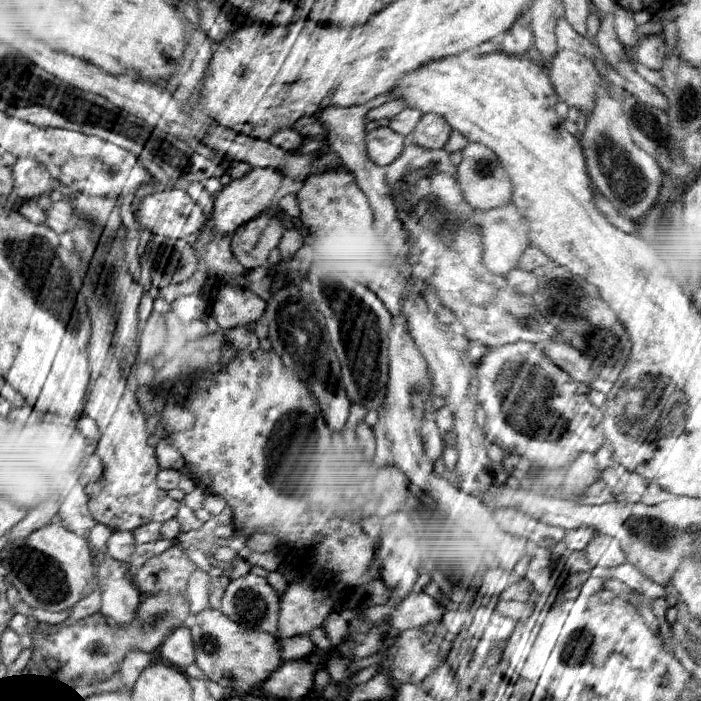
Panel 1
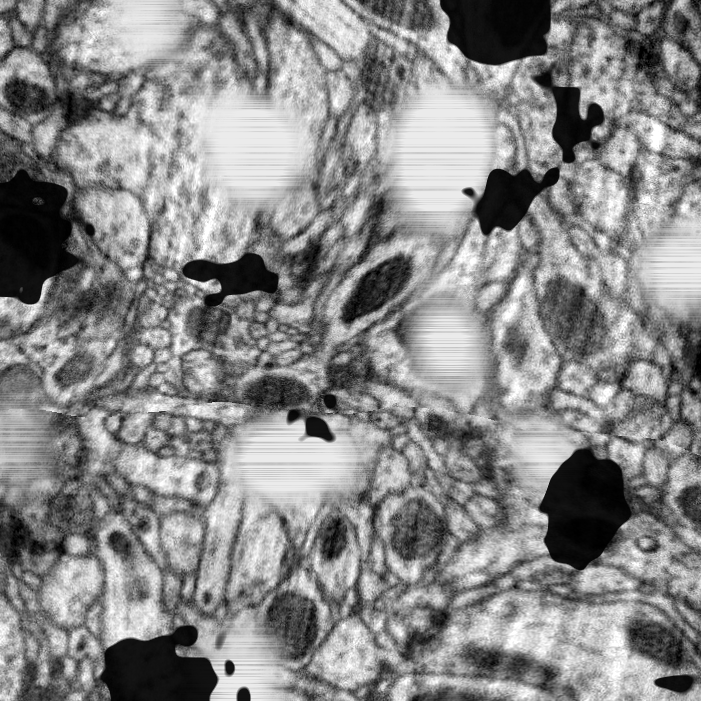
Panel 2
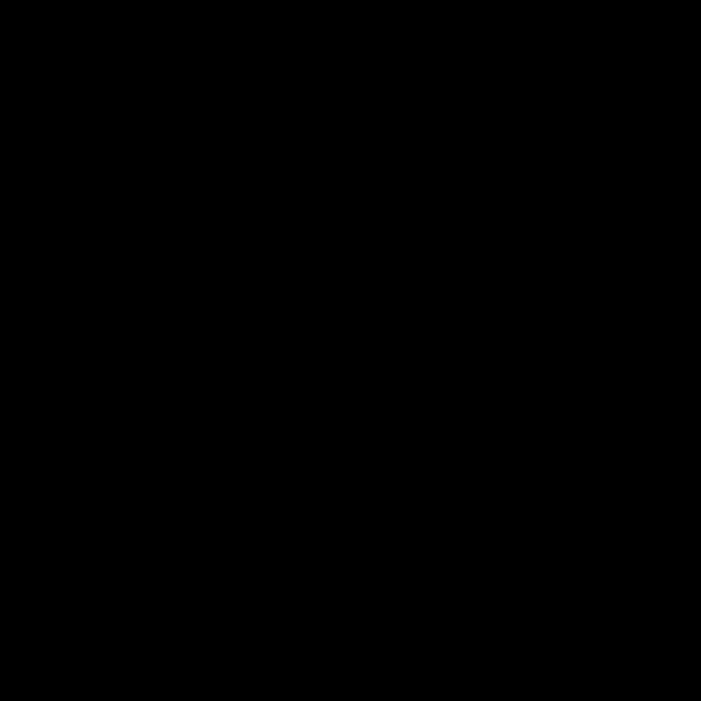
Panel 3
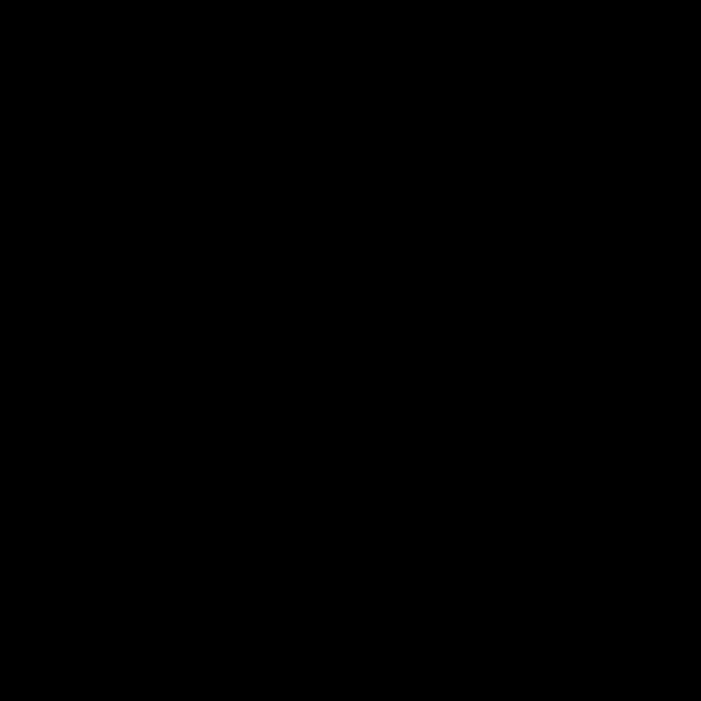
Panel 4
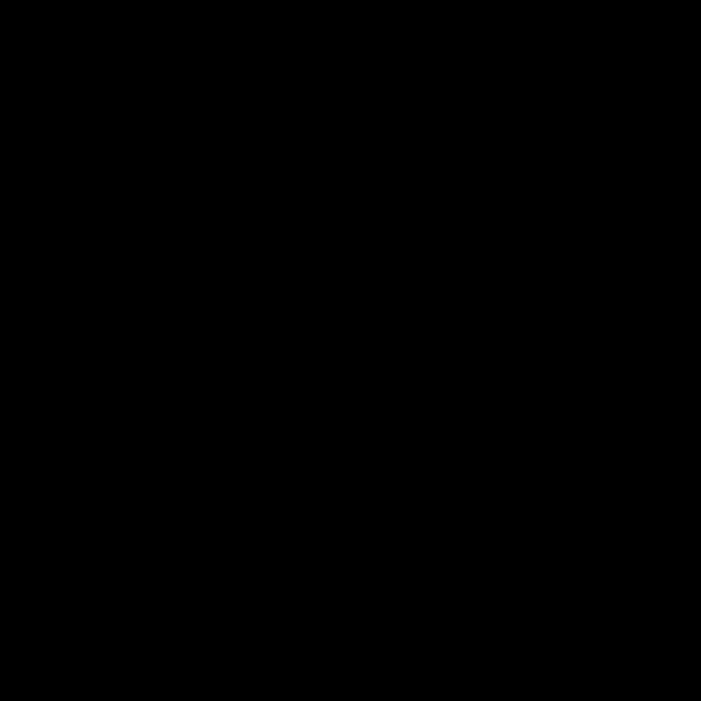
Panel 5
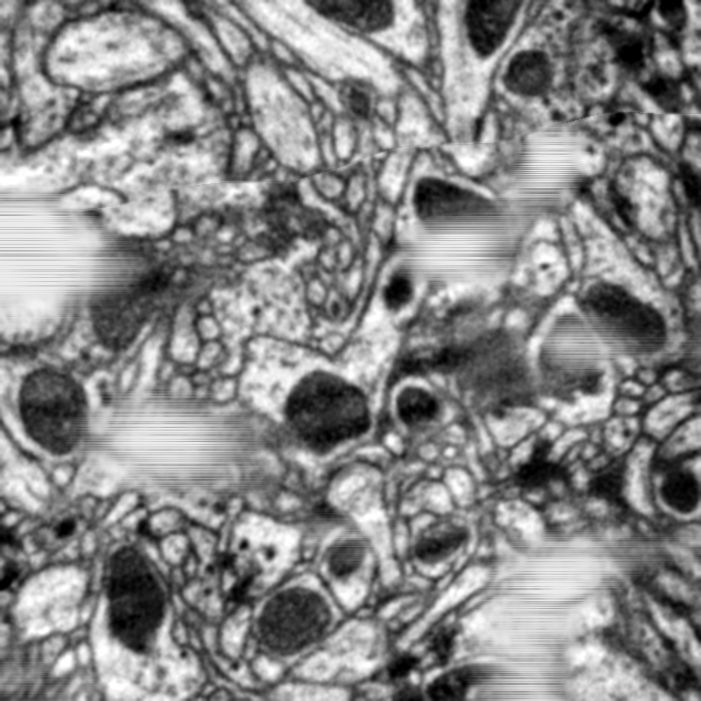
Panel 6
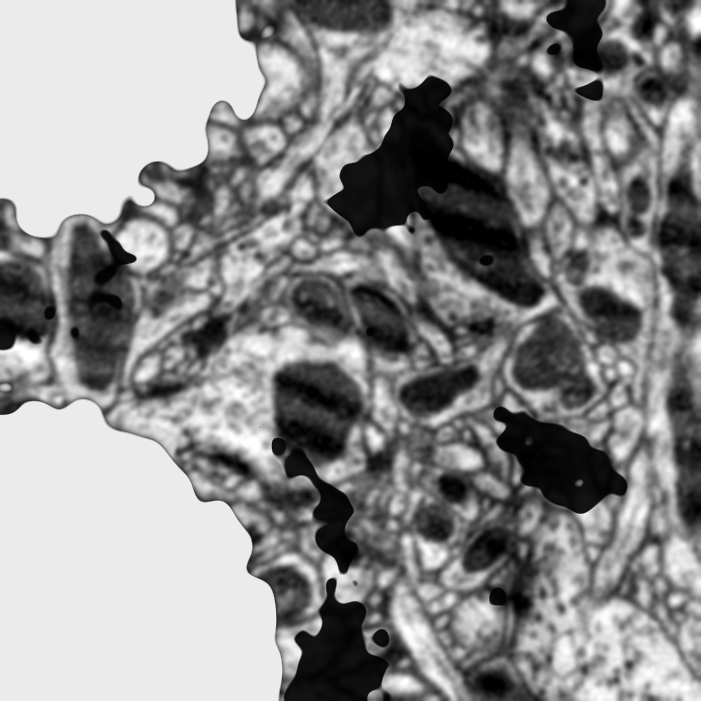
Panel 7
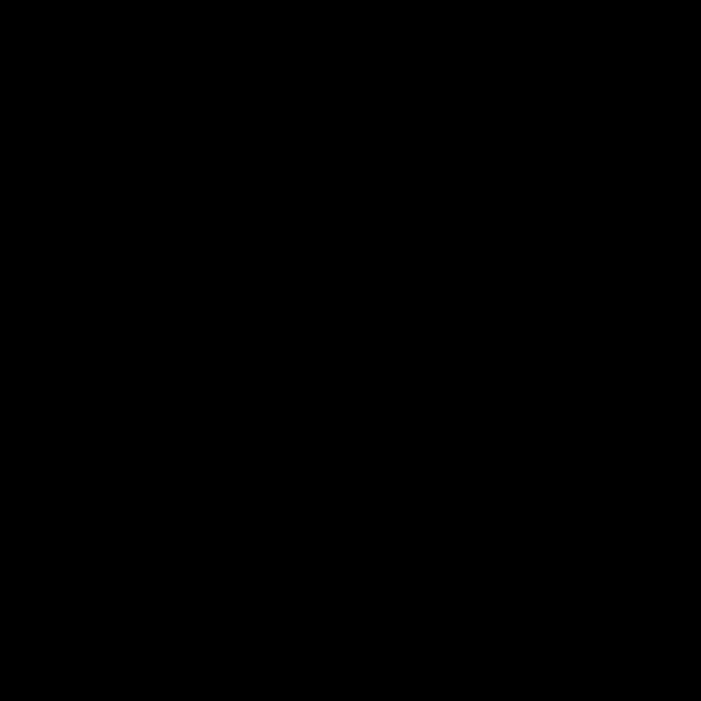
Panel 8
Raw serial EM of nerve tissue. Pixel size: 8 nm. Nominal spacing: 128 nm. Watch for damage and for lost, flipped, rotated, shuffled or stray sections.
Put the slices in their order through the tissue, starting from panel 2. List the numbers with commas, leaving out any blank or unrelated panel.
2, 6, 7, 1

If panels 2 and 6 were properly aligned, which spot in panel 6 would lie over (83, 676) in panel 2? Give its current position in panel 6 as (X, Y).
(85, 670)

